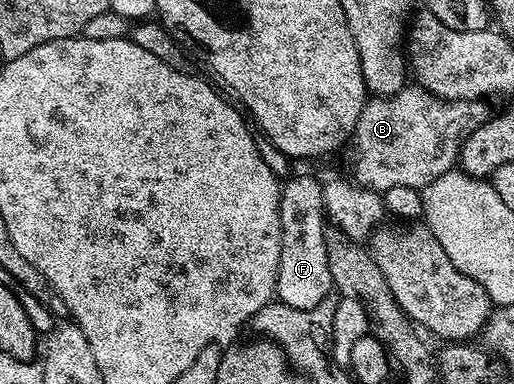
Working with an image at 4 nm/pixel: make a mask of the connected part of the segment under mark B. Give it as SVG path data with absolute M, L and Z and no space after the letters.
M417 85L401 87L394 95L367 98L352 140L353 182L379 193L396 185L427 187L436 177L455 170L464 141L487 121L486 107L476 99L442 99Z

